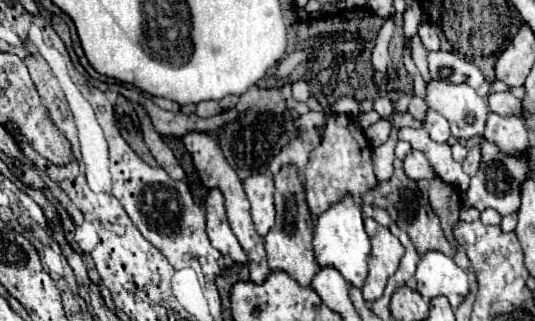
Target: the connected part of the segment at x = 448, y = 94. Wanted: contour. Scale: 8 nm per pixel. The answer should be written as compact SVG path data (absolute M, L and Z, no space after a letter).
M430 79L426 85L426 103L448 119L454 137L470 139L482 133L488 109L484 109L484 99L470 85Z

